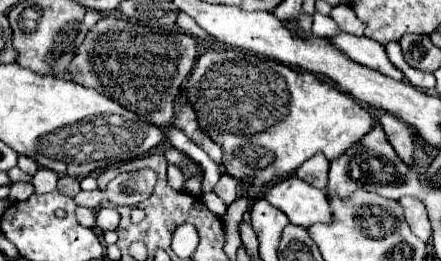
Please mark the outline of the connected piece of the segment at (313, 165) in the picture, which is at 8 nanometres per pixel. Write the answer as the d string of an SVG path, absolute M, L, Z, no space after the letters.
M316 153L312 159L308 159L306 163L302 163L296 169L296 175L304 181L312 181L316 185L320 185L322 189L326 189L328 183L328 169L330 169L330 161L326 159L324 153Z

